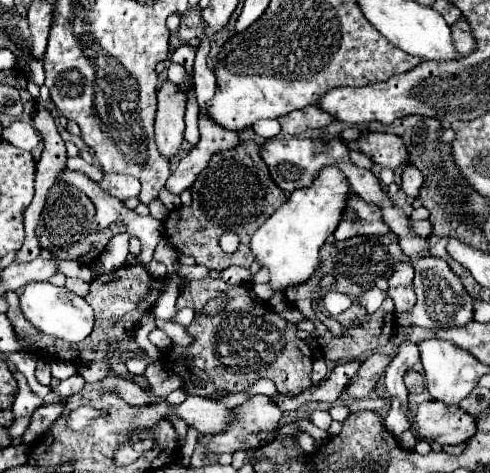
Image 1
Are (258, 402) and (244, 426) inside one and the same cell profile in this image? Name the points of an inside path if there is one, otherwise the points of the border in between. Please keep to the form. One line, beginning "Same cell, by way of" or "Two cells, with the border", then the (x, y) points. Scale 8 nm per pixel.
Same cell, by way of (252, 414)

